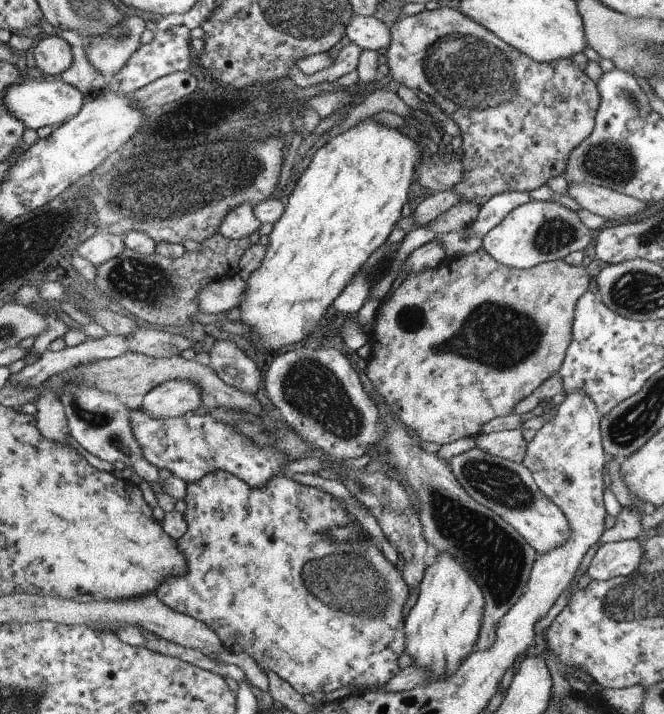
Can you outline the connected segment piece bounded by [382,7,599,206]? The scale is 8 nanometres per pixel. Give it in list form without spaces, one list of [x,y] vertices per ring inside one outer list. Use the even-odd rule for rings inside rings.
[[[439,7],[431,11],[424,10],[414,15],[397,19],[395,24],[389,27],[389,46],[385,48],[382,62],[387,65],[388,75],[393,79],[394,86],[403,84],[403,86],[411,88],[414,92],[415,90],[425,92],[435,102],[437,108],[456,124],[462,140],[460,149],[463,176],[461,176],[461,182],[455,184],[451,189],[459,194],[459,203],[473,202],[475,205],[481,206],[496,194],[506,191],[528,192],[539,188],[542,184],[547,184],[548,179],[562,175],[569,152],[576,148],[577,144],[580,144],[586,136],[589,136],[593,128],[595,113],[599,104],[599,91],[596,84],[585,75],[583,70],[578,68],[571,58],[555,60],[551,64],[533,62],[531,58],[527,58],[525,54],[521,54],[515,48],[511,48],[503,40],[499,40],[492,32],[473,22],[467,16],[463,16],[455,8]]]

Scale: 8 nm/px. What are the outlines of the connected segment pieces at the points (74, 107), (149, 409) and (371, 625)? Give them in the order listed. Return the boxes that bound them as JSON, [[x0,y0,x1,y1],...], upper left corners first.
[[1,80,86,130],[138,380,201,420],[154,470,409,696]]

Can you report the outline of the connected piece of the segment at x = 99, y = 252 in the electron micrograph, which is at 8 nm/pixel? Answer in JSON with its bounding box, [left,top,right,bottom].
[75,232,126,267]

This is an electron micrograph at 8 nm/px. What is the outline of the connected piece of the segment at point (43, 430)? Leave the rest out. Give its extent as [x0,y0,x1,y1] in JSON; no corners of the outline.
[34,388,70,442]

